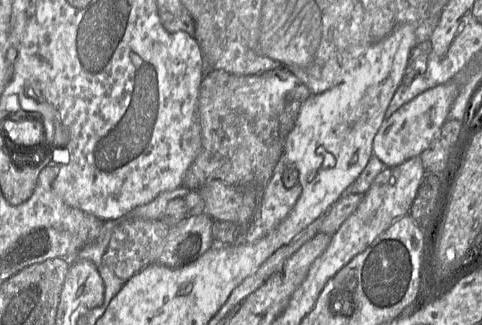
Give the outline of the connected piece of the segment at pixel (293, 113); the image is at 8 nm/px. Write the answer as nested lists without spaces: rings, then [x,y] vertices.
[[[278,68],[260,75],[234,75],[222,69],[204,75],[198,97],[198,117],[202,146],[199,154],[183,176],[182,185],[190,191],[199,190],[211,180],[236,186],[247,182],[265,185],[278,162],[283,159],[286,138],[293,130],[302,104],[312,95],[292,72]]]

